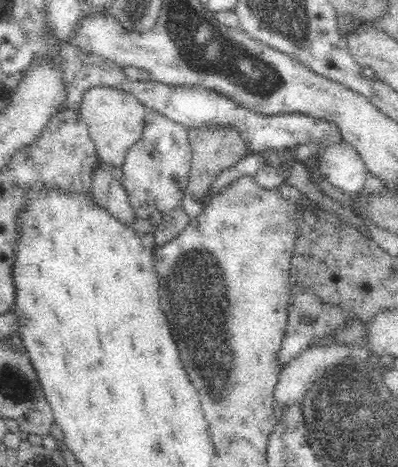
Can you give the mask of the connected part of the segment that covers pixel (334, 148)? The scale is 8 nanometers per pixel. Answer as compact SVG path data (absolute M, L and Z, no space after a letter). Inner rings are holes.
M344 140L328 144L318 153L318 172L334 188L340 188L349 195L363 190L368 172L360 153Z

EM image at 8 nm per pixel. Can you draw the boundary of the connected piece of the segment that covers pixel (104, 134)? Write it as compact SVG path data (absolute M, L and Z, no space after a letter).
M94 87L83 94L78 109L82 120L89 128L102 162L111 168L121 169L126 152L142 136L147 107L129 92L112 87Z

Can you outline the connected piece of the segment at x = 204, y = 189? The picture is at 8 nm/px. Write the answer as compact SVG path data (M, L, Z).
M204 124L186 127L191 144L191 160L189 178L186 191L191 193L195 200L200 200L206 194L210 196L213 181L230 167L236 166L245 156L258 153L246 144L245 137L237 129L236 124Z

